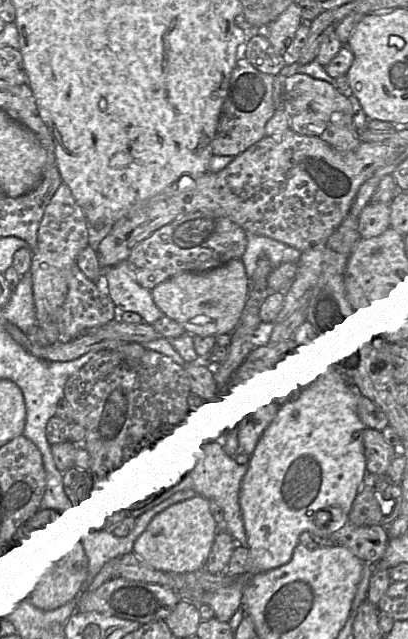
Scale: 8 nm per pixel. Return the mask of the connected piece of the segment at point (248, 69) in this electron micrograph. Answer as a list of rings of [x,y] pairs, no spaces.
[[[238,57],[212,142],[213,155],[237,156],[266,136],[265,126],[277,110],[273,101],[274,77],[257,70],[246,57]]]

